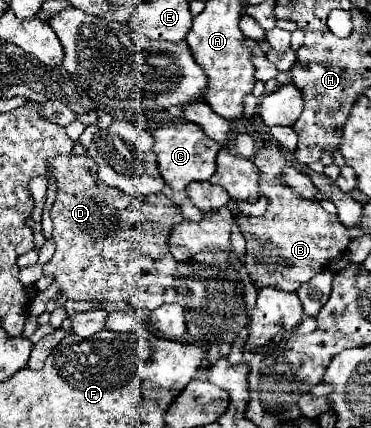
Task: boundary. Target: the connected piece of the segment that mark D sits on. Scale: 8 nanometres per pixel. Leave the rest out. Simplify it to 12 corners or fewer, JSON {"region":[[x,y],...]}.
{"region":[[90,156],[48,160],[59,296],[130,300],[170,288],[164,194],[106,186]]}

